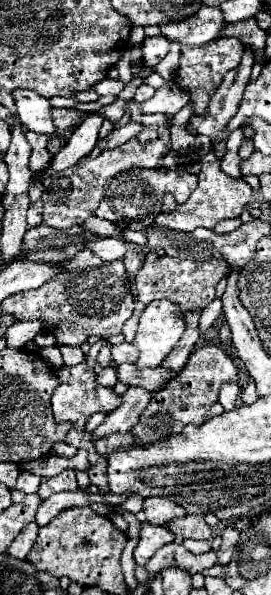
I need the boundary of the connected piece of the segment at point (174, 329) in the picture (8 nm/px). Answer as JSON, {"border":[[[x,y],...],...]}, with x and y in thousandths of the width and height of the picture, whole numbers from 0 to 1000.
{"border":[[[557,508],[513,538],[506,568],[491,575],[513,588],[513,605],[498,612],[520,618],[594,615],[675,565],[675,555],[683,531],[661,528],[661,514],[646,514],[646,508]]]}

